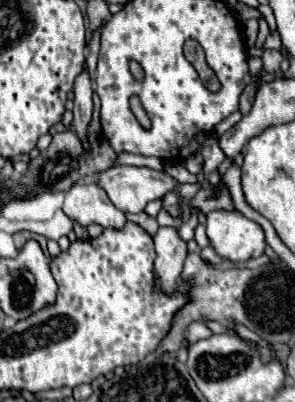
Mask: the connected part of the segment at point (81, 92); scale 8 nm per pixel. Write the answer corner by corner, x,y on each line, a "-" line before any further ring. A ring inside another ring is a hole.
84,69
74,83
74,121
72,121
72,129
80,135
82,145
86,151
90,151
90,145
86,141
86,127
90,123
92,117
92,81
88,75
88,69

